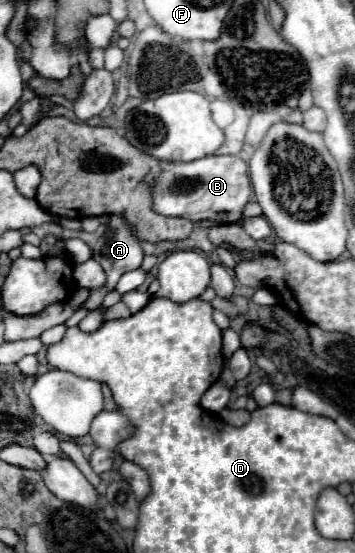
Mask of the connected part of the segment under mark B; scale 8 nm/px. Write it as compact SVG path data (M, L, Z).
M210 155L192 163L178 163L170 165L164 169L158 179L156 179L156 189L154 189L154 211L162 215L178 215L186 217L190 221L220 221L226 219L230 223L236 223L242 217L244 205L250 201L250 179L248 179L248 163L242 157L236 155Z

